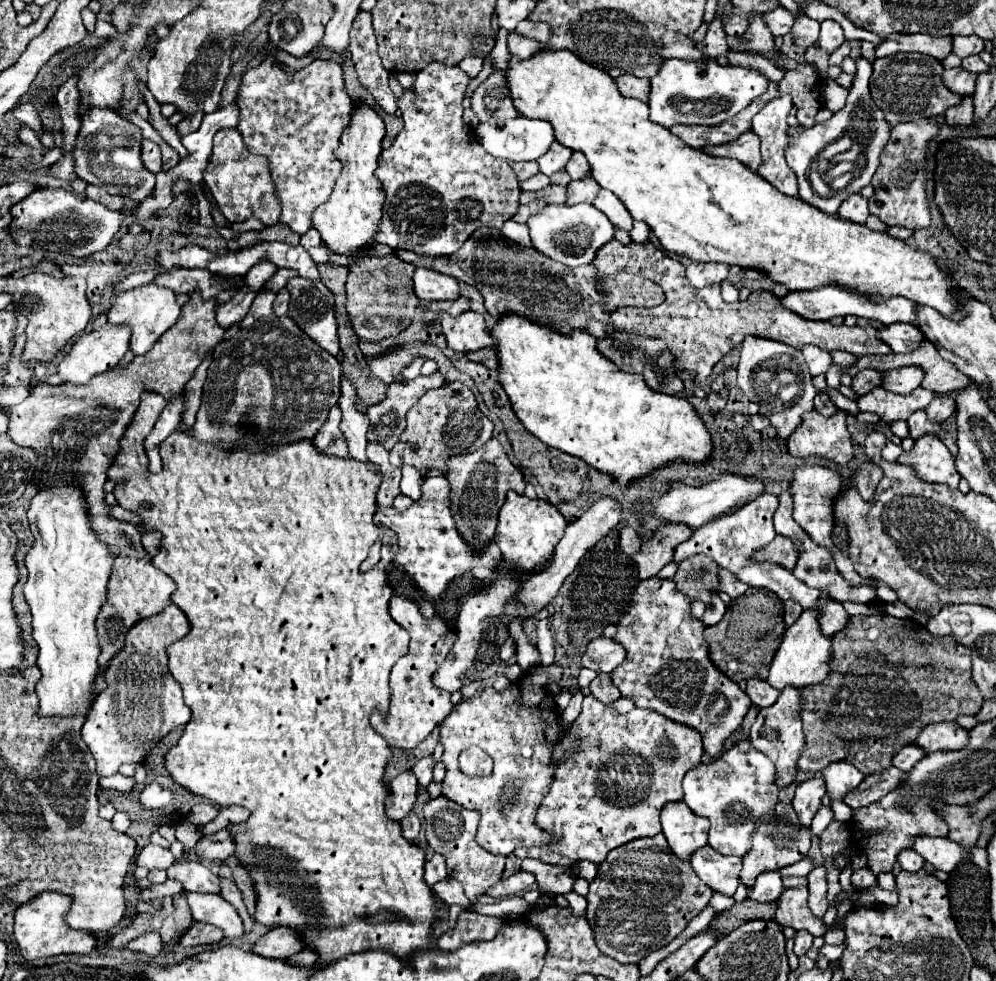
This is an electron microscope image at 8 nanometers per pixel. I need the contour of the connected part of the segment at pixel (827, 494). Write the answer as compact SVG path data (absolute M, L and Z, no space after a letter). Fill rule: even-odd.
M802 466L794 470L792 480L792 494L794 494L794 520L822 546L832 546L826 542L826 538L832 538L834 518L832 518L832 500L842 490L844 480L838 476L838 472L826 468L826 466Z

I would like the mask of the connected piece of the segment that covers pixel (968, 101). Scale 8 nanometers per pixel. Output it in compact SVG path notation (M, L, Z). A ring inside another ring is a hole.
M962 96L962 104L956 104L954 108L946 110L946 122L956 126L956 124L964 124L970 126L974 118L974 98L972 96Z

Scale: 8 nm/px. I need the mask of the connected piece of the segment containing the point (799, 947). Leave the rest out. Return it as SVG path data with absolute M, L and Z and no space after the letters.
M798 932L796 936L794 936L794 952L796 952L796 956L804 956L806 952L808 952L808 948L812 946L812 934L808 934L808 932Z

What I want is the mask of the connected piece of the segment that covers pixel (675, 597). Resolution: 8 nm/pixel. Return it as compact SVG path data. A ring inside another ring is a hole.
M660 578L642 580L634 590L632 604L626 616L622 616L618 626L620 630L614 636L614 640L626 646L628 656L612 672L612 684L620 690L624 698L630 698L638 708L660 712L662 716L674 722L696 728L702 734L704 750L710 756L716 756L722 750L724 740L742 724L742 718L750 708L750 698L746 696L744 690L740 690L736 682L732 682L726 674L722 674L710 660L710 650L704 638L706 626L700 618L692 618L690 600L686 600L686 594L678 592L672 580L660 580Z

